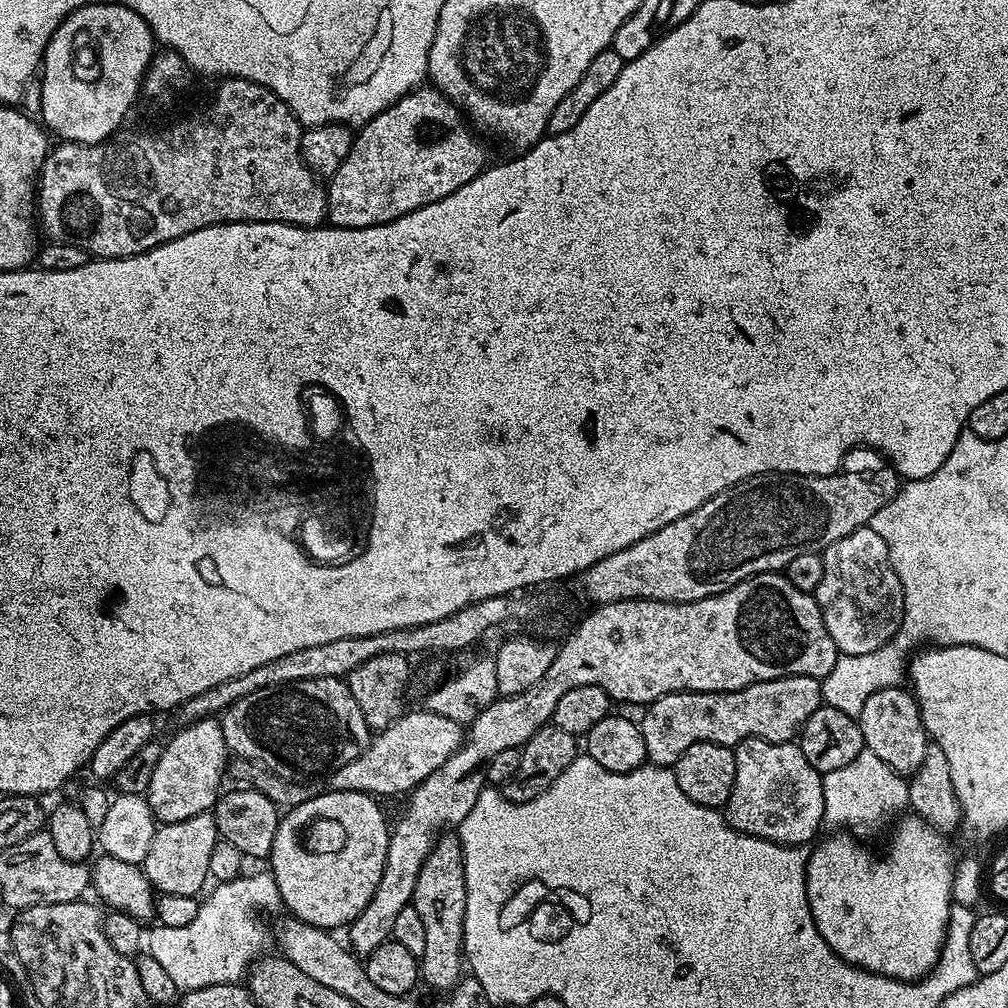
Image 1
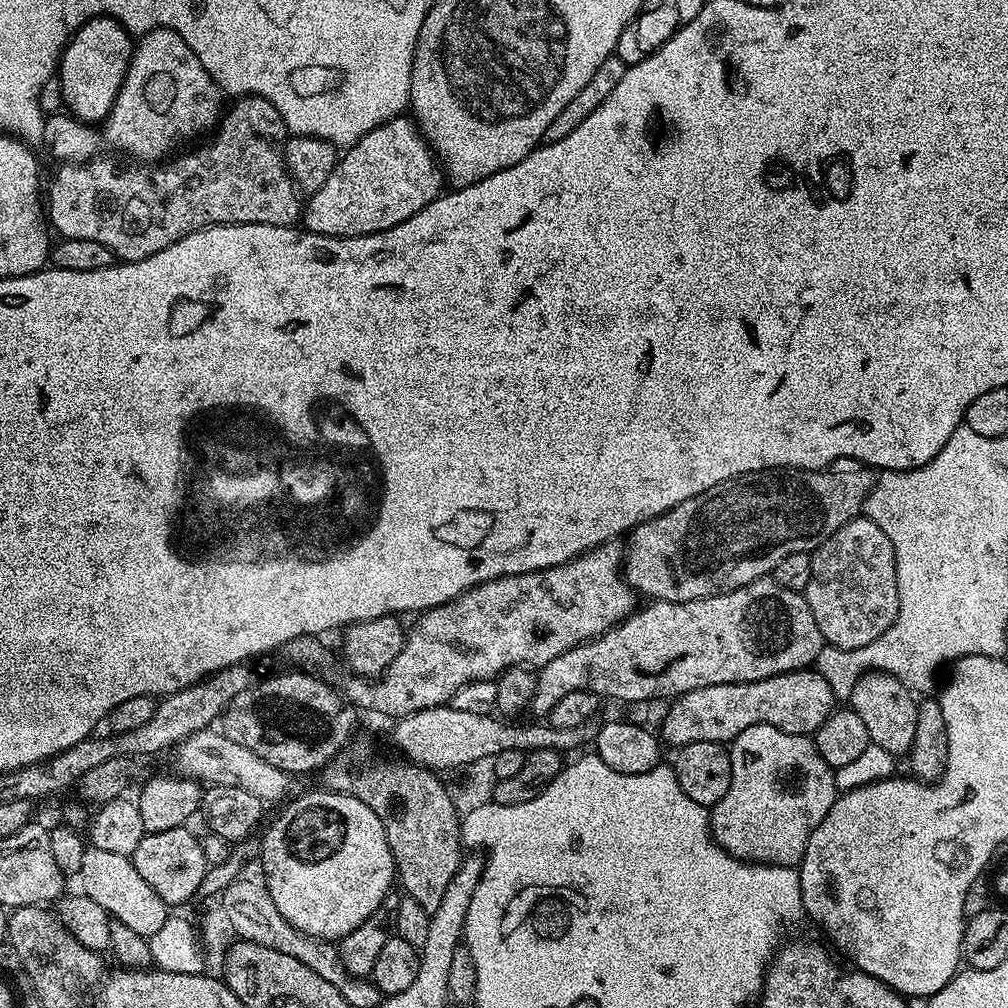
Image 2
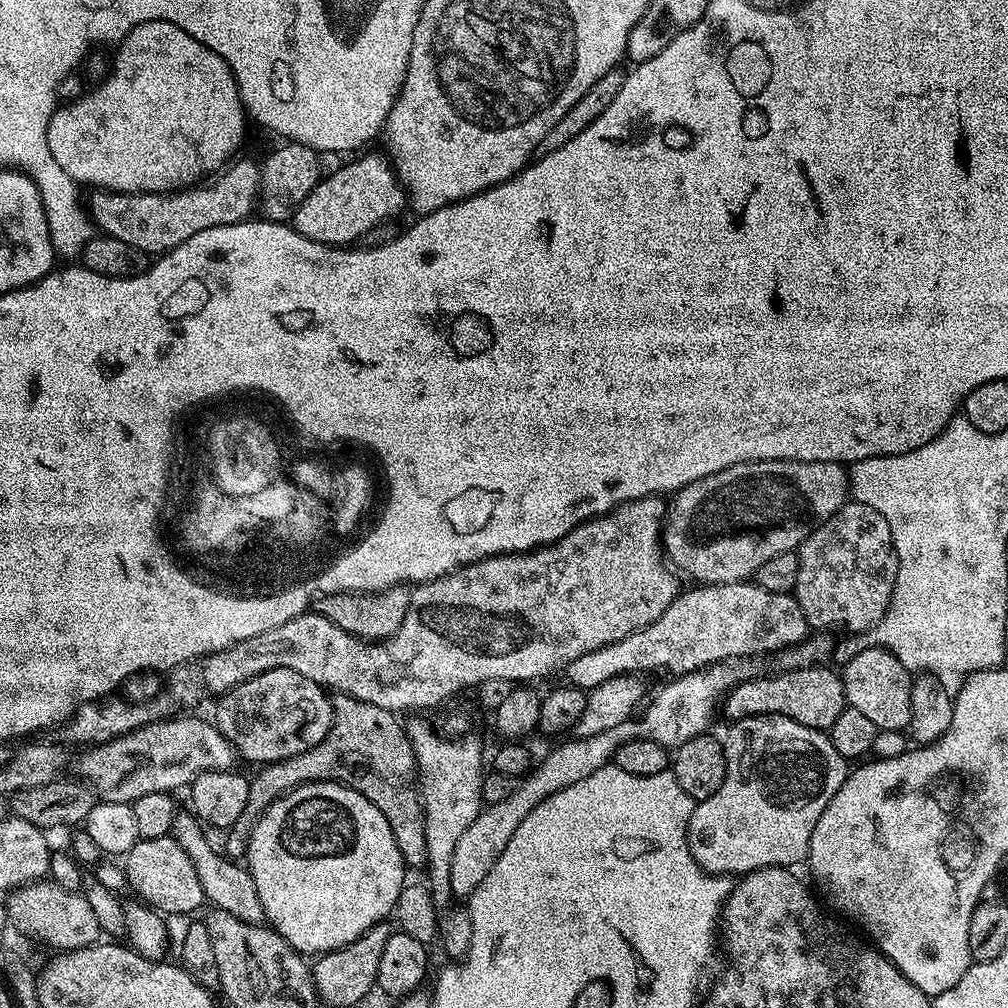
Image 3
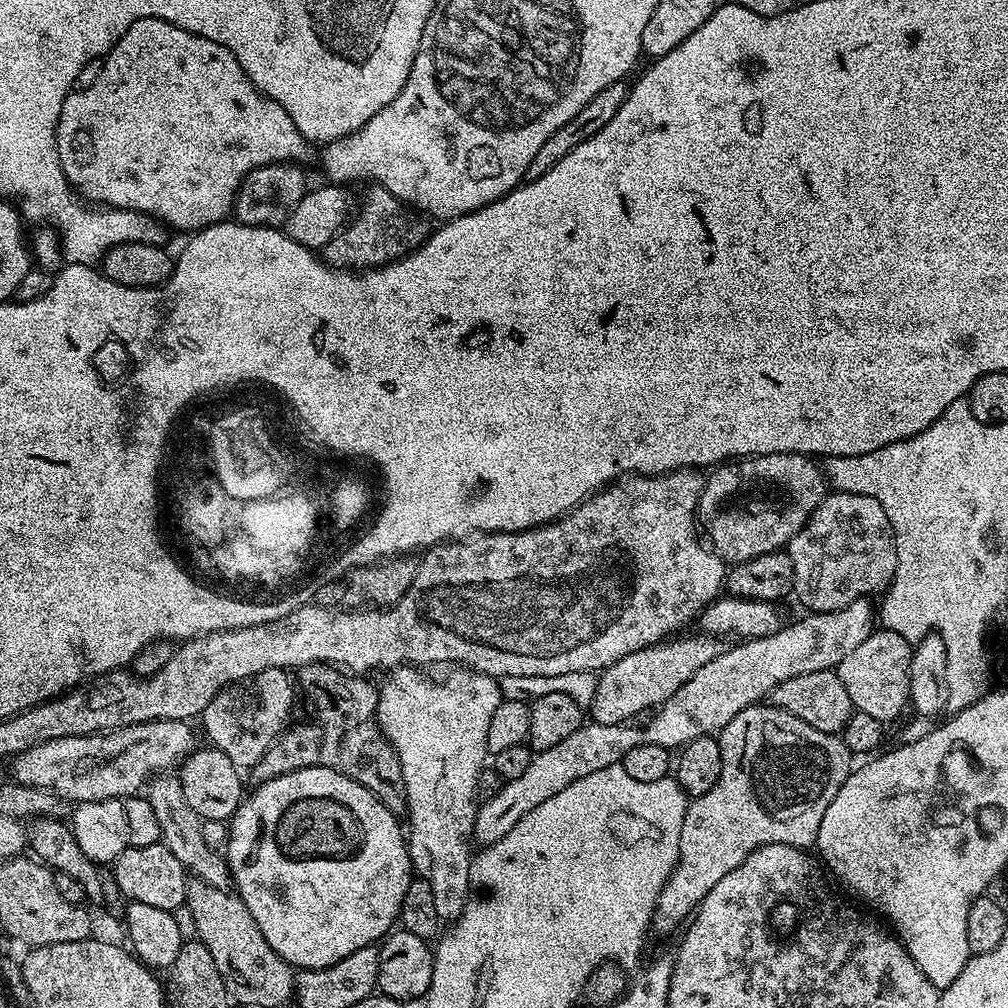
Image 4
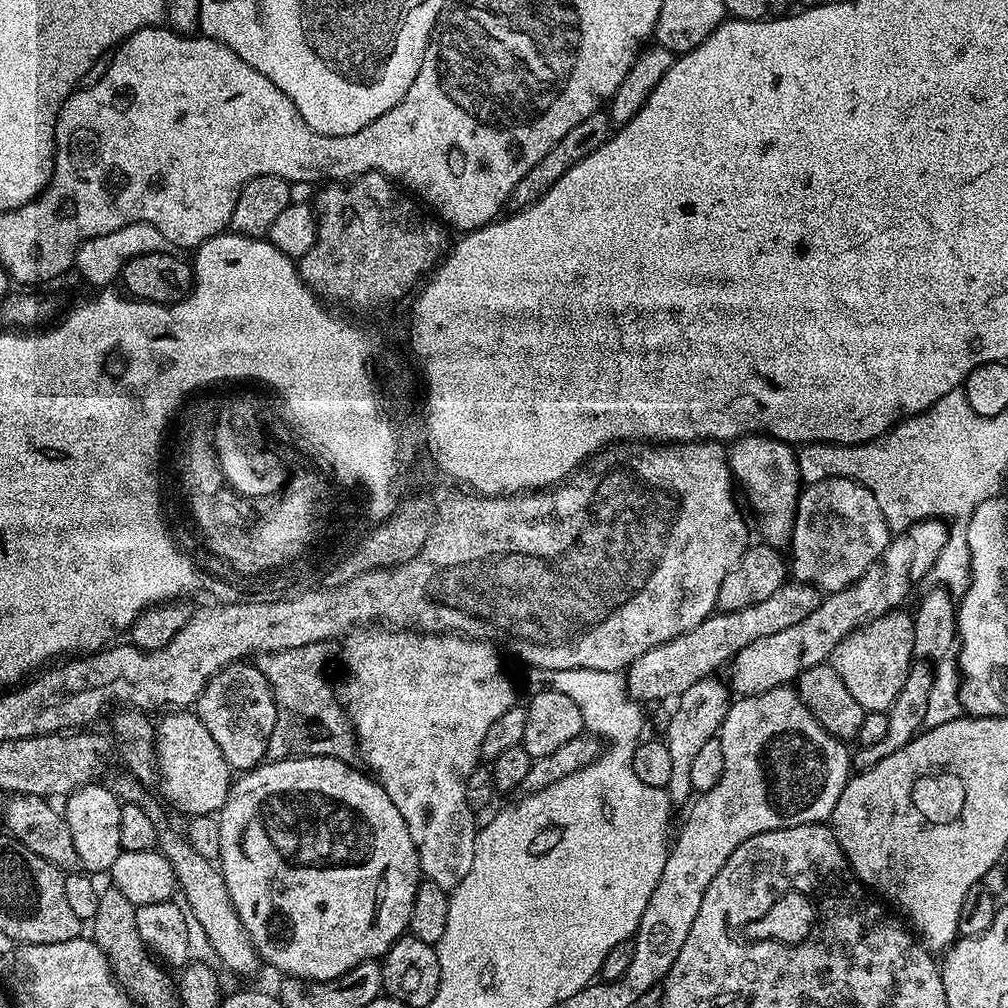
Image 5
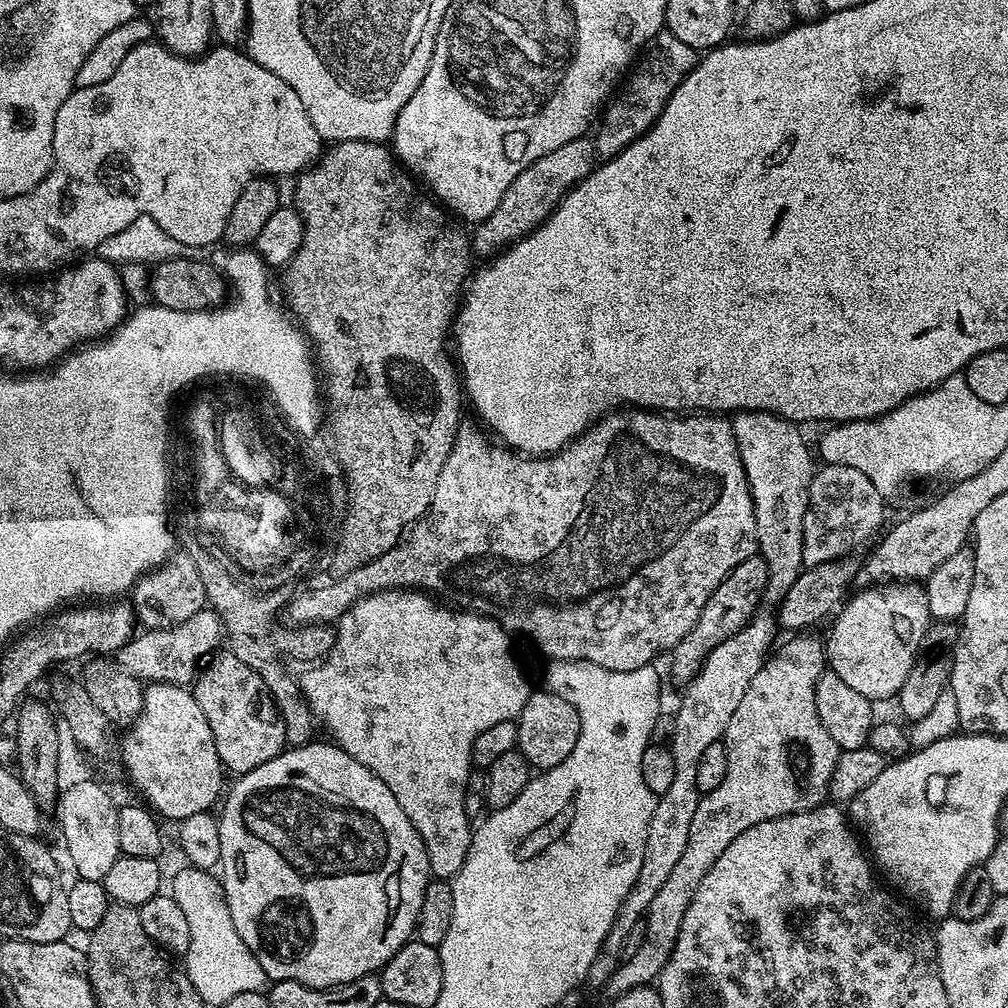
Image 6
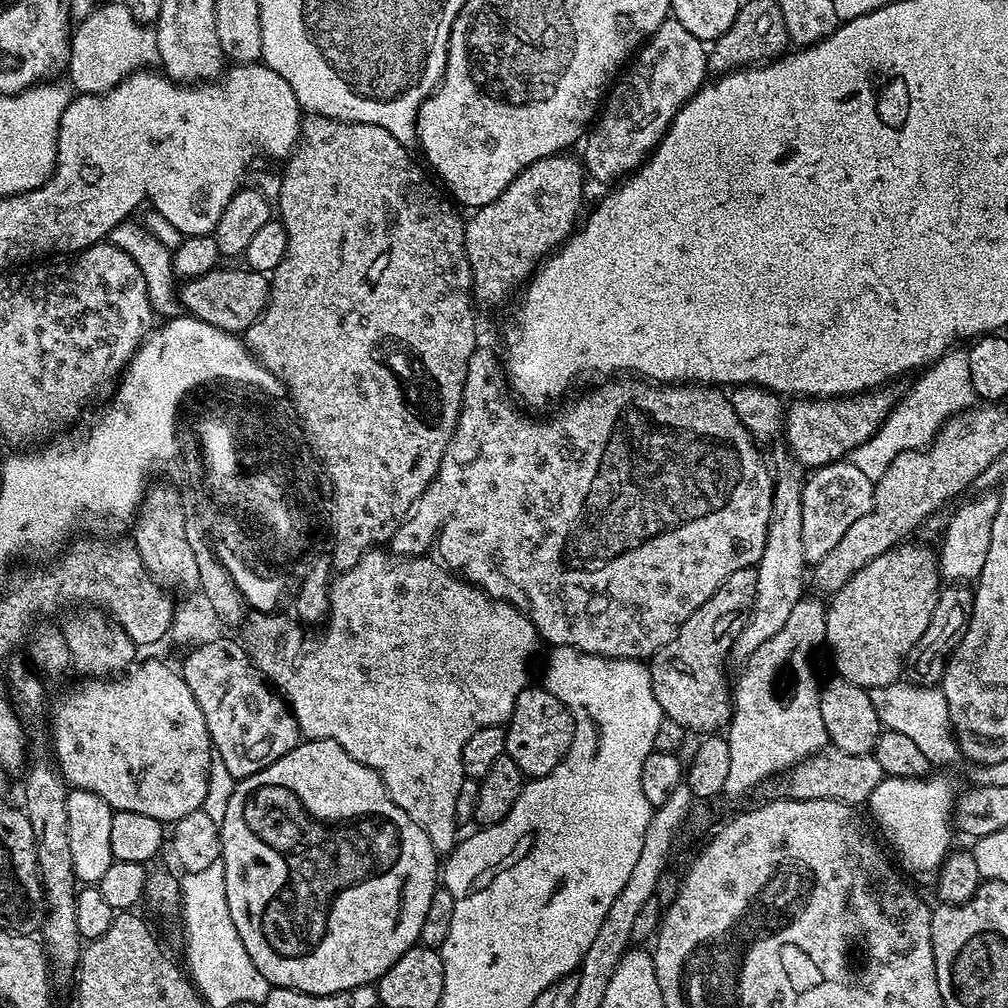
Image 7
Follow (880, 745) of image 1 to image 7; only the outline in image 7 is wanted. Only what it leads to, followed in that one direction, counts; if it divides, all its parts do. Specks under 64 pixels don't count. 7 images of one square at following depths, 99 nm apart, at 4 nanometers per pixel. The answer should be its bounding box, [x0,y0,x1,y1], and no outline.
[826,542,942,688]

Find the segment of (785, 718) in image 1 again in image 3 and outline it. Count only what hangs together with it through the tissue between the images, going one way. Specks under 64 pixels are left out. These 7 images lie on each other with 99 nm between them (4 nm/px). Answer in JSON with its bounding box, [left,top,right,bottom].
[722,666,846,730]

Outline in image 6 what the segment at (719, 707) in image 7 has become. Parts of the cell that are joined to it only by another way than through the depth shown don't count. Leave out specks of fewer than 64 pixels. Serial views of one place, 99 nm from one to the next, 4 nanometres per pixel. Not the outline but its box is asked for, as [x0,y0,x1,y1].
[670,554,767,682]

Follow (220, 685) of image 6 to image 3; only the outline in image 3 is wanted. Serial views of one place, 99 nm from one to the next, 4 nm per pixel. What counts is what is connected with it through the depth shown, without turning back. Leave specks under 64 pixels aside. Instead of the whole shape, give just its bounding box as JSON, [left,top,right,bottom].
[214,670,334,766]

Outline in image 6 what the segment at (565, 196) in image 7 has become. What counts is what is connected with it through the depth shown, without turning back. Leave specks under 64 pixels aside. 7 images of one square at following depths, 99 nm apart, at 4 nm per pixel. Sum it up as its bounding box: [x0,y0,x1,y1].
[470,135,597,258]

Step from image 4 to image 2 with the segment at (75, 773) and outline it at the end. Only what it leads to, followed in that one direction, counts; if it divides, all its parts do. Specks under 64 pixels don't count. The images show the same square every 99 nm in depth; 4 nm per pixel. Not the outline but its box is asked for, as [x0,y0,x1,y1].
[174,727,293,802]

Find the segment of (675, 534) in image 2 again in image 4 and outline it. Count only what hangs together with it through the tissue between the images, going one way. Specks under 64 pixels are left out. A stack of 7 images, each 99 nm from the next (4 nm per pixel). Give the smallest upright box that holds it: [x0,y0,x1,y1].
[698,452,826,566]

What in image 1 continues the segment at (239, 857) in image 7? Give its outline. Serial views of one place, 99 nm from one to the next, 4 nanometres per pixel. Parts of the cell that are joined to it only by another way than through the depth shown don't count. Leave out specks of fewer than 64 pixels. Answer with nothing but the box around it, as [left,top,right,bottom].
[270,792,390,930]

